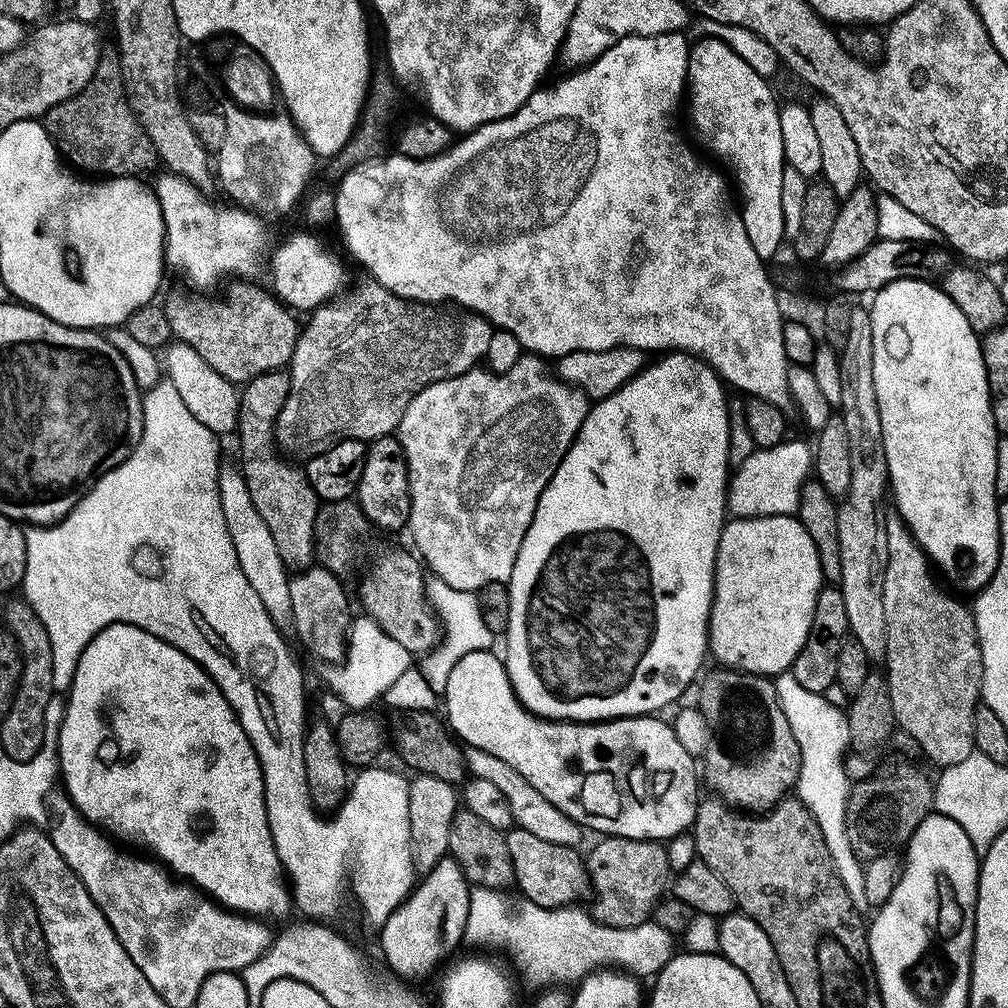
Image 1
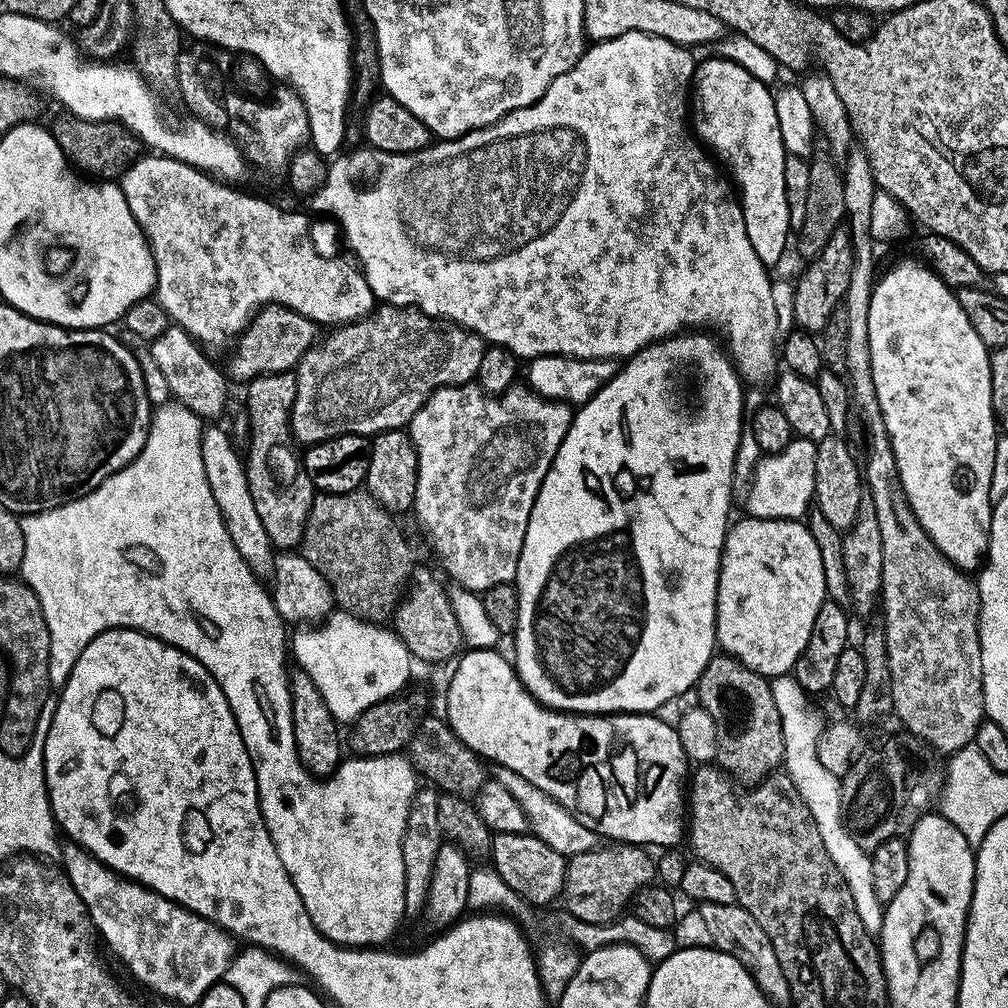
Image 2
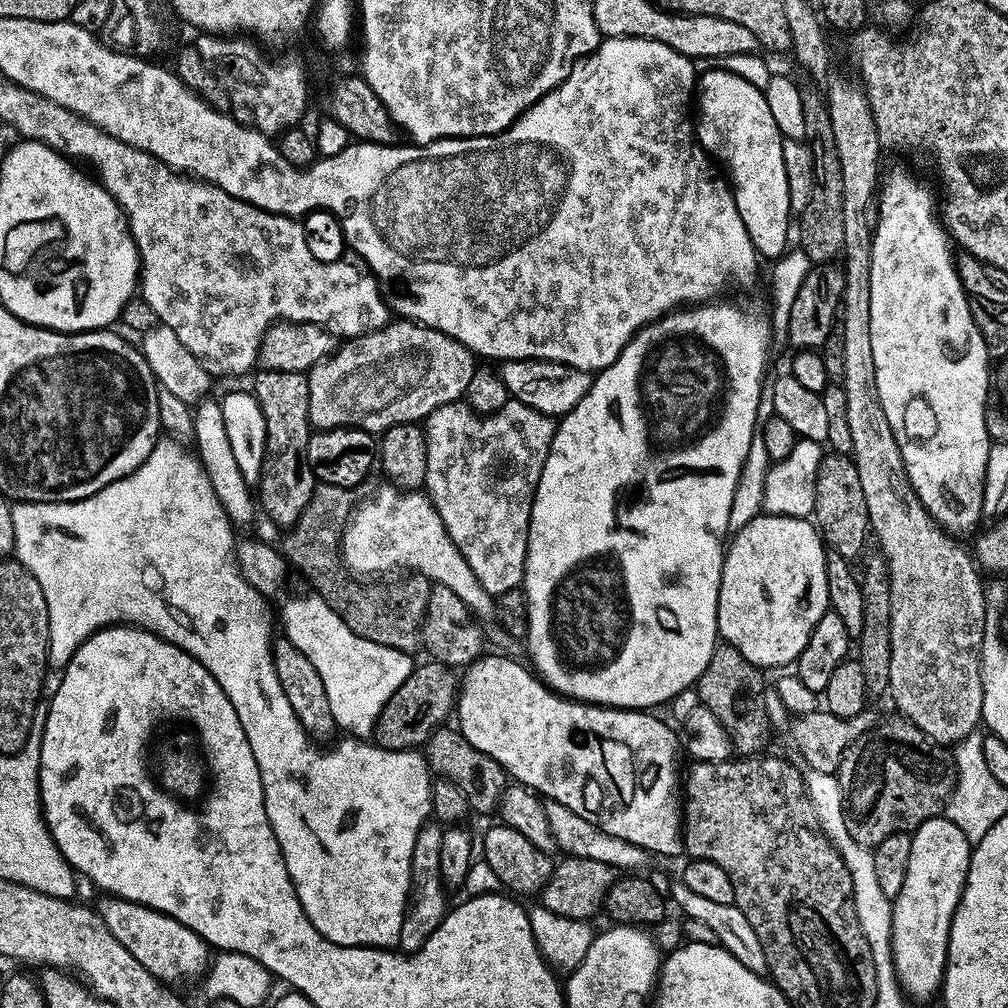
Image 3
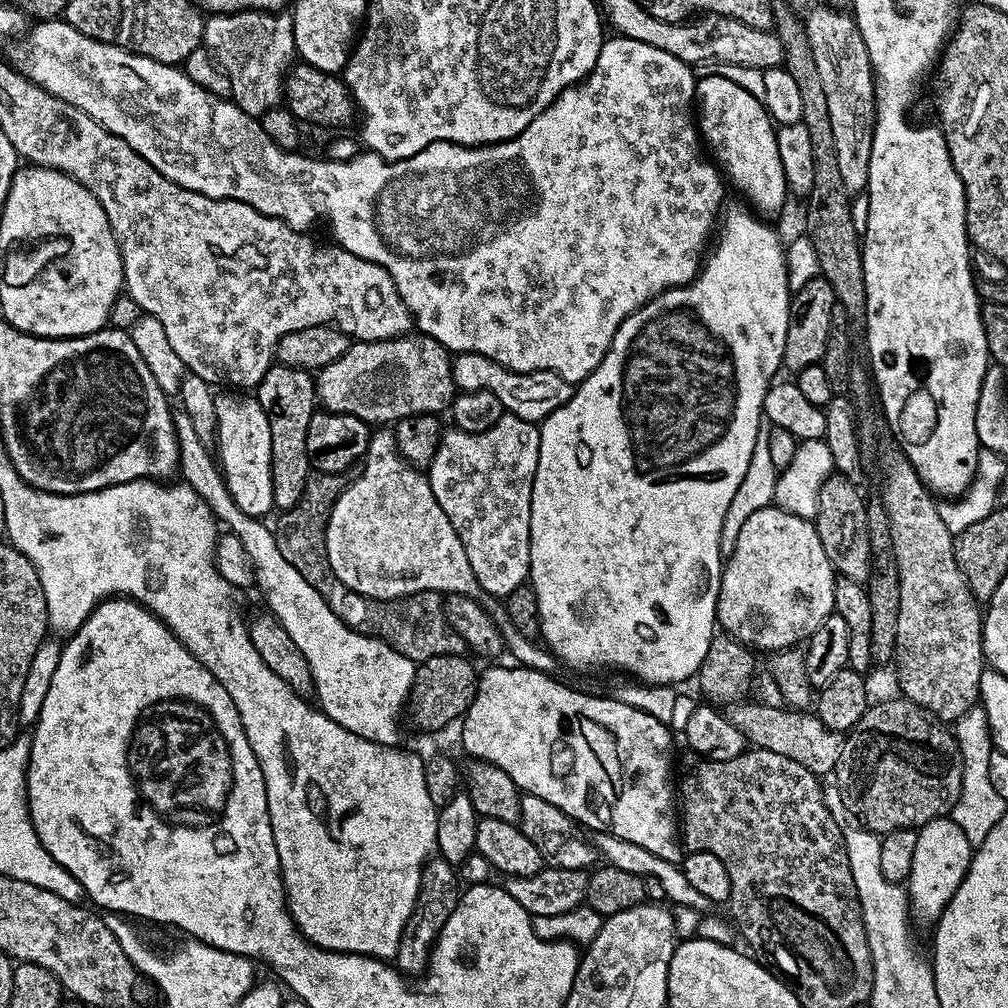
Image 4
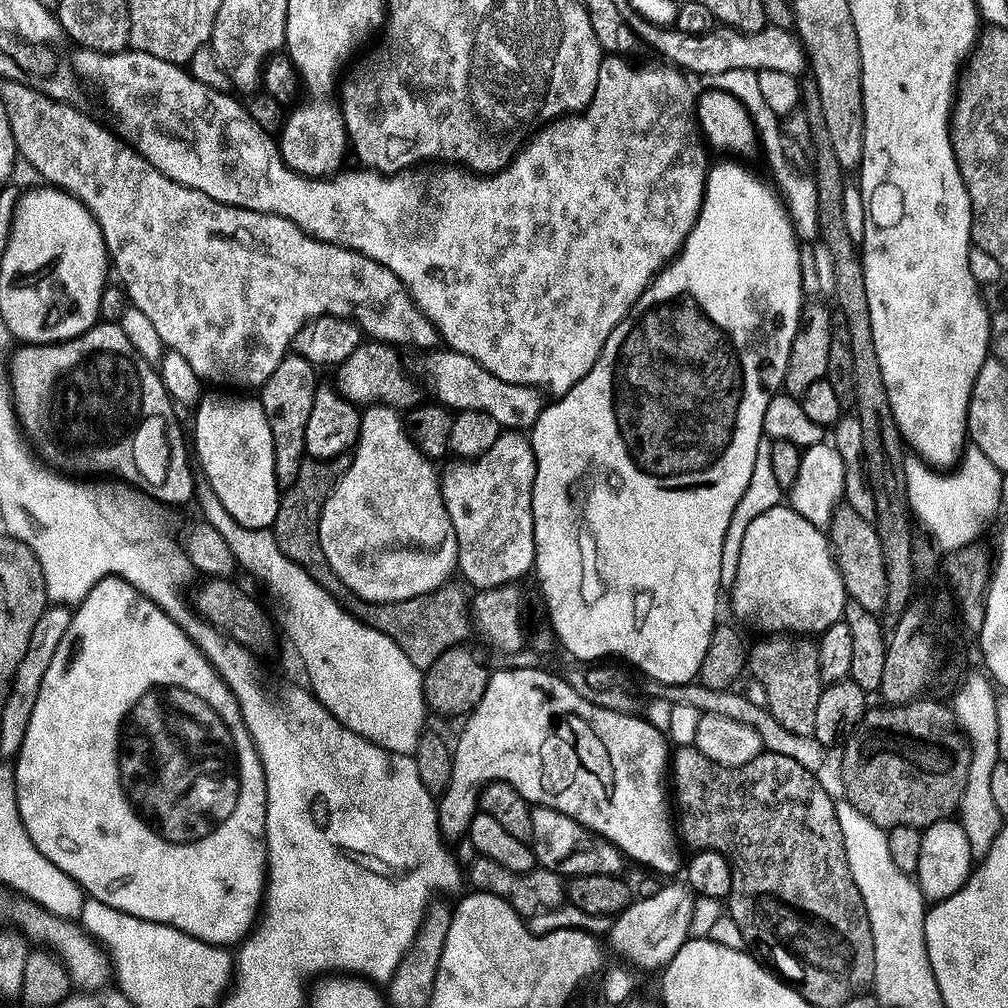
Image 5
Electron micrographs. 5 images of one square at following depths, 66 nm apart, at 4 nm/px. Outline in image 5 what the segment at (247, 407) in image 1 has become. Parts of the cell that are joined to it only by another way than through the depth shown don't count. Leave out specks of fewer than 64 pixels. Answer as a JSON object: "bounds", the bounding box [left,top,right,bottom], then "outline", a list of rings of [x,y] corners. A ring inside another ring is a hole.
{"bounds":[258,354,318,486],"outline":[[[289,354],[278,362],[278,370],[270,374],[270,378],[259,389],[258,399],[264,408],[266,418],[270,422],[272,441],[274,442],[274,474],[276,483],[287,486],[298,478],[298,470],[305,463],[306,453],[306,421],[310,419],[310,406],[314,406],[314,394],[318,383],[317,365],[306,358]]]}

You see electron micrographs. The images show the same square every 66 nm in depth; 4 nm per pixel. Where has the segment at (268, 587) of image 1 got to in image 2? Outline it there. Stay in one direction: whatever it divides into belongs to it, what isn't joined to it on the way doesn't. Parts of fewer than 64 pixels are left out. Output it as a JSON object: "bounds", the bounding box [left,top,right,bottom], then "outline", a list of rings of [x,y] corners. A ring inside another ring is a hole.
{"bounds":[200,427,276,577],"outline":[[[205,427],[200,433],[202,442],[202,466],[206,466],[206,478],[210,482],[210,490],[214,494],[214,502],[218,502],[218,510],[226,522],[226,530],[238,546],[238,554],[250,566],[257,577],[271,575],[276,552],[266,534],[262,518],[255,509],[254,498],[250,495],[249,480],[244,473],[245,461],[236,453],[232,440],[220,428]]]}

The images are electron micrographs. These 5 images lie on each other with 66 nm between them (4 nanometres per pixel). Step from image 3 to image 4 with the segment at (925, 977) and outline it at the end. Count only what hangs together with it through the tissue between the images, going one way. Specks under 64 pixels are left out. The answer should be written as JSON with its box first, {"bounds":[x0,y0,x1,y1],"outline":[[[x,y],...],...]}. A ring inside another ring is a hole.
{"bounds":[906,818,974,922],"outline":[[[951,818],[930,821],[917,831],[916,837],[918,846],[914,848],[914,866],[910,866],[906,881],[910,912],[917,921],[920,919],[935,922],[939,920],[950,898],[954,898],[958,886],[964,881],[974,848]]]}

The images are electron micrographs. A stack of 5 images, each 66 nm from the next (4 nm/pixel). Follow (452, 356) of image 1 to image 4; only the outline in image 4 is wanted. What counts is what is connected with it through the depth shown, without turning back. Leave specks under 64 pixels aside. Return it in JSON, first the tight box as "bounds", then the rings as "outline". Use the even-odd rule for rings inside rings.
{"bounds":[315,334,458,426],"outline":[[[423,334],[399,336],[393,340],[352,342],[338,362],[330,362],[330,366],[315,373],[316,399],[327,411],[350,414],[370,426],[392,426],[411,416],[424,418],[432,414],[428,412],[440,412],[443,408],[445,411],[458,392],[452,366],[453,357],[448,349]]]}

